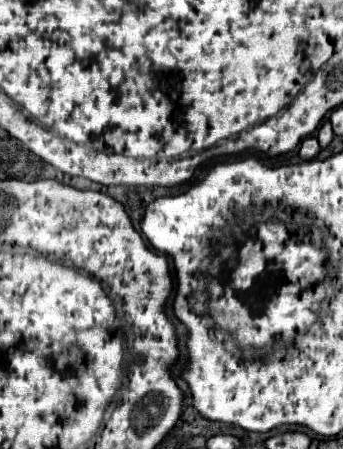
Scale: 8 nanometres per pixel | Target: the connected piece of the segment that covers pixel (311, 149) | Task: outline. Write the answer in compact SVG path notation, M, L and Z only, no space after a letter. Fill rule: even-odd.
M306 137L306 139L300 143L300 151L298 151L298 155L300 155L304 161L308 161L308 159L314 159L318 151L320 151L318 139L316 139L316 137Z

